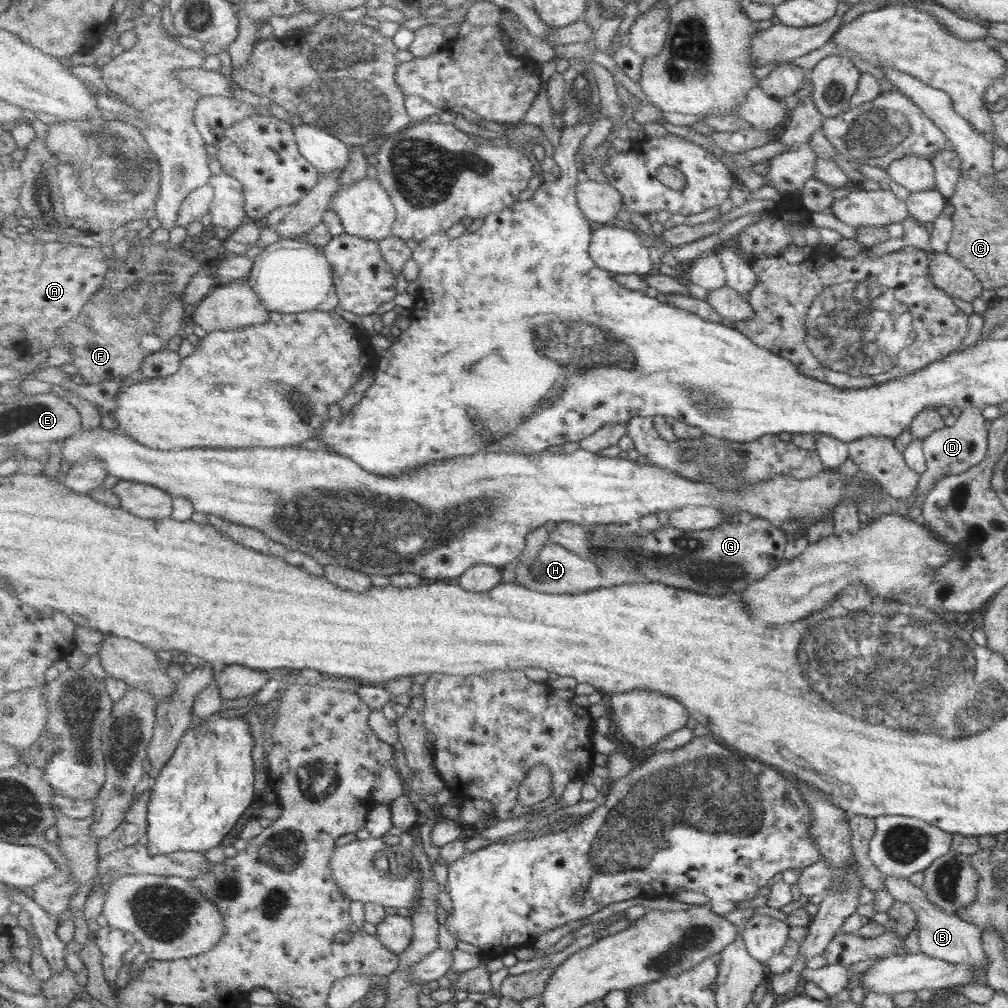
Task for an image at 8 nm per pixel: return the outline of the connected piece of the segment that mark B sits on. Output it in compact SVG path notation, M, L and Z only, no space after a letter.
M884 877L884 888L895 901L904 902L909 905L916 916L918 953L925 954L931 958L957 965L973 965L977 976L975 983L983 985L984 974L979 968L984 953L981 947L981 931L971 922L965 922L963 918L941 910L936 904L931 904L920 887L913 886L906 878Z

